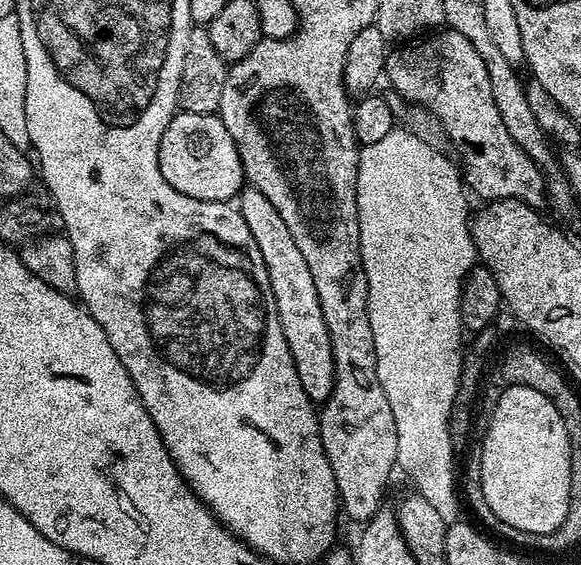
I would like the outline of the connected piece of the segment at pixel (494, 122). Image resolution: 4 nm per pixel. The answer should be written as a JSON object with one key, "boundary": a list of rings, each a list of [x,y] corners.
{"boundary":[[[433,30],[400,46],[386,55],[384,79],[389,79],[392,91],[402,100],[426,108],[445,127],[449,144],[457,147],[461,155],[459,164],[468,191],[482,196],[485,202],[521,200],[540,209],[547,200],[547,181],[537,163],[503,126],[503,117],[491,95],[491,78],[487,78],[487,66],[483,66],[479,50],[463,34],[452,30]]]}

